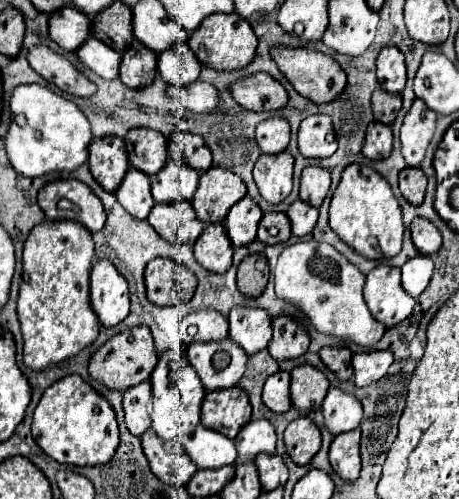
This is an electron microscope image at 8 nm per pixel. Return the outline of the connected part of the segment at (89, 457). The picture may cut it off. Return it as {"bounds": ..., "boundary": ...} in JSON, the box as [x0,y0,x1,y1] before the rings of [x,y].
{"bounds":[32,374,118,466],"boundary":[[[78,374],[54,382],[38,402],[32,420],[32,438],[46,456],[70,466],[102,466],[118,448],[116,414],[108,400],[96,394]]]}

